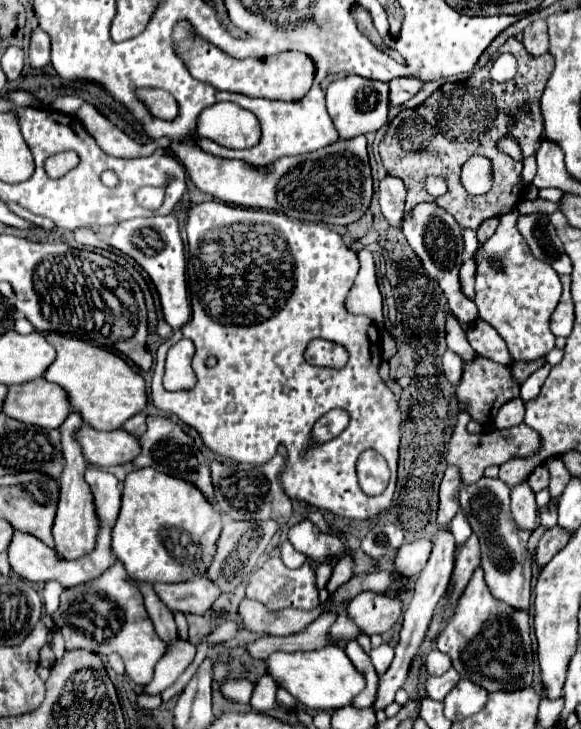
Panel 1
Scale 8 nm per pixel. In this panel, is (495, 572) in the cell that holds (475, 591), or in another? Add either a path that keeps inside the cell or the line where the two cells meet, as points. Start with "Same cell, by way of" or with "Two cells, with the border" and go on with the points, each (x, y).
Two cells, with the border (481, 567), (483, 568), (485, 583), (488, 585), (489, 591), (498, 600), (514, 608), (521, 609), (521, 611), (528, 611)

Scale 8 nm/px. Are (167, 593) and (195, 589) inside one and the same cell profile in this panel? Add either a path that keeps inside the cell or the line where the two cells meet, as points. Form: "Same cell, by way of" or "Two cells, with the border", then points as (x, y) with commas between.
Same cell, by way of (180, 589)

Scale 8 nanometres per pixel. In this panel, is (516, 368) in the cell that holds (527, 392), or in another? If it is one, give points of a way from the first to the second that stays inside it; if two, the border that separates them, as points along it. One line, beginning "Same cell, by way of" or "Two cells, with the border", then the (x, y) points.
Two cells, with the border (520, 385), (522, 385), (536, 370), (539, 370), (542, 366), (544, 366), (545, 363), (547, 363)

